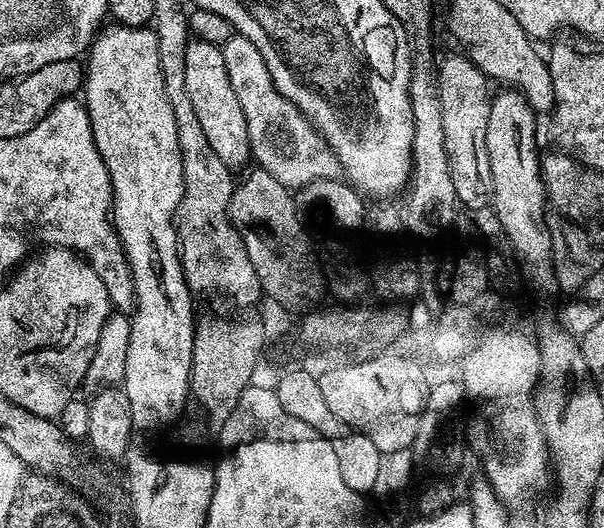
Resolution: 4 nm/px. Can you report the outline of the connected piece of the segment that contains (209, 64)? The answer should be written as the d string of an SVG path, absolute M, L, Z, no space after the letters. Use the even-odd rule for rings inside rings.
M189 38L186 45L186 93L194 104L198 121L206 132L214 153L218 153L222 165L233 169L247 168L247 163L252 159L250 133L246 129L242 104L234 93L234 85L230 85L230 73L226 73L226 61L221 47L210 45L210 41Z

